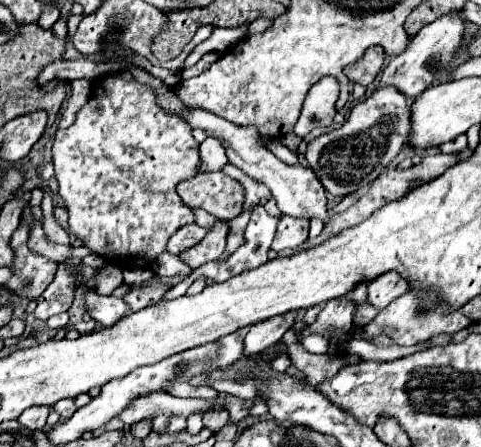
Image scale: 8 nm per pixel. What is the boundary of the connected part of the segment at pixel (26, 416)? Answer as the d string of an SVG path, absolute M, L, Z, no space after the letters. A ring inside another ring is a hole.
M35 407L35 409L25 409L25 413L17 421L31 431L39 431L45 427L47 415L49 415L49 407Z

